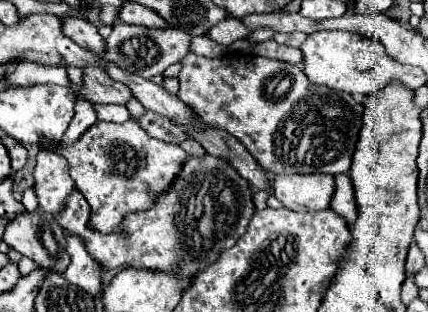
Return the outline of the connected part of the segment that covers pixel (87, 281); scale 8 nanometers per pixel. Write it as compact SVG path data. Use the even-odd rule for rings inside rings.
M66 232L66 252L70 254L70 264L64 272L64 278L80 288L86 288L86 292L94 296L102 284L102 270L98 268L96 260L92 260L92 256L86 252L82 236Z

